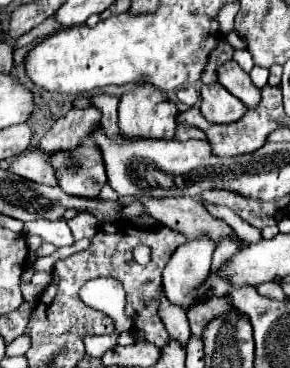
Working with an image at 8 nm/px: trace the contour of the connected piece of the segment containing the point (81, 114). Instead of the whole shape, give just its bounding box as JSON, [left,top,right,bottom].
[39,107,101,151]

